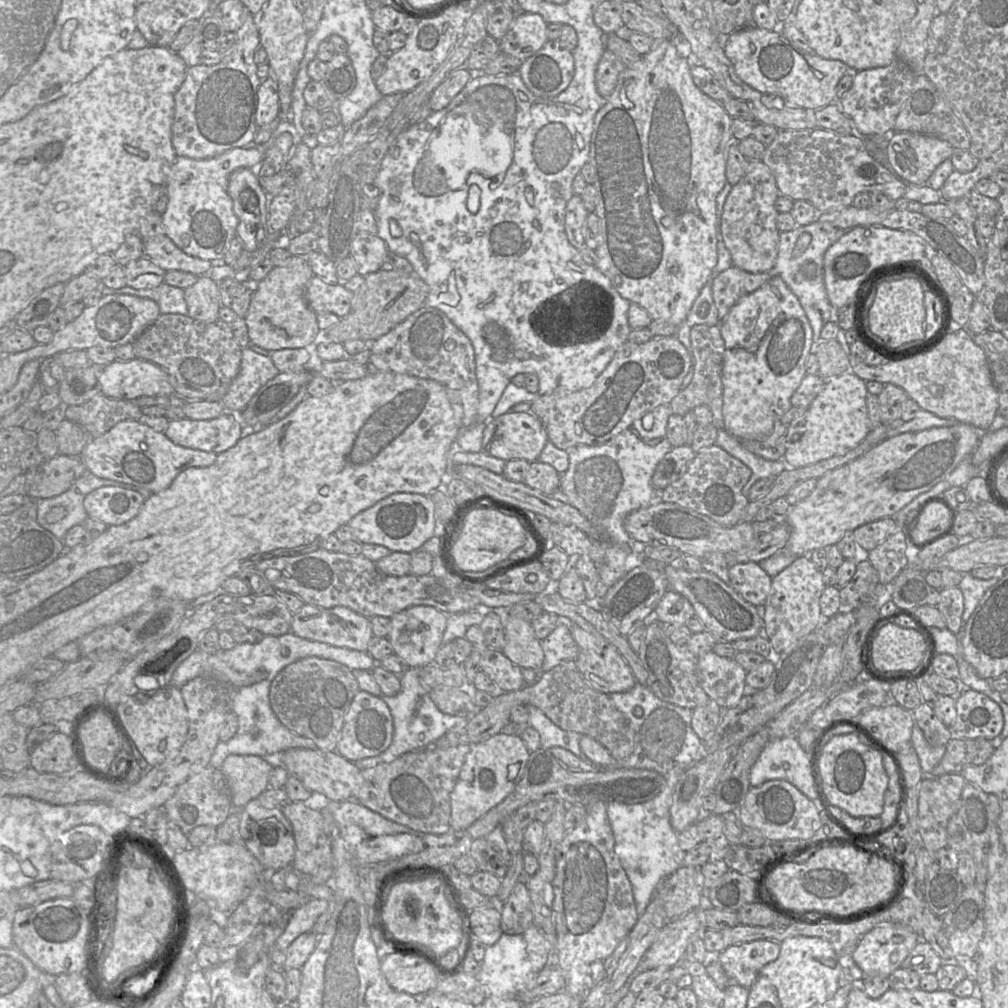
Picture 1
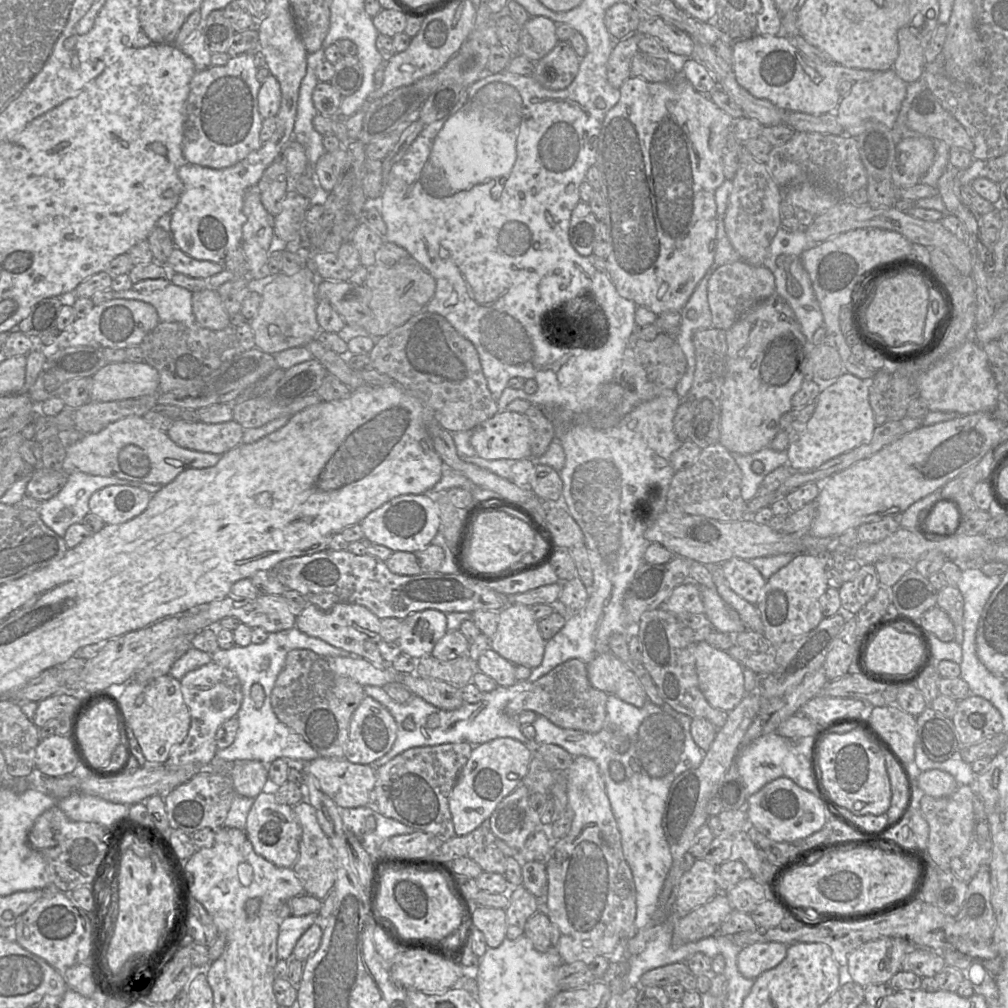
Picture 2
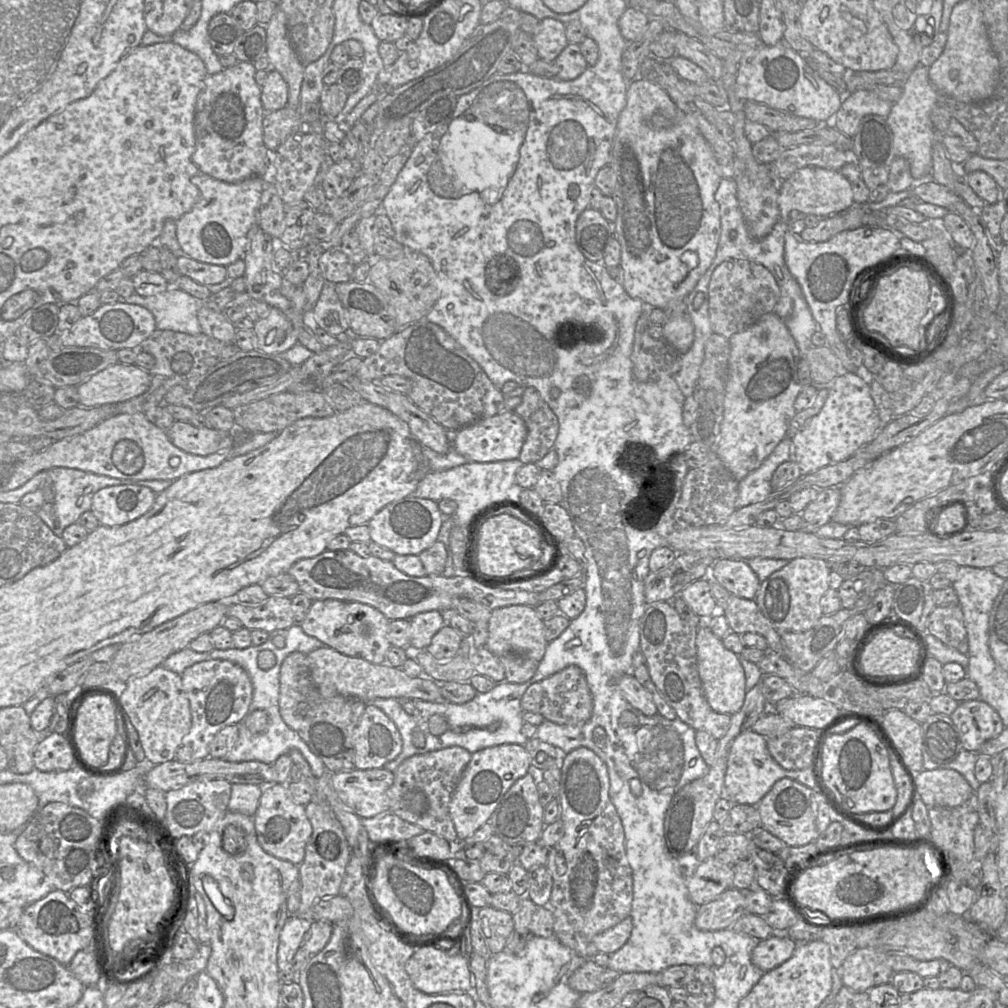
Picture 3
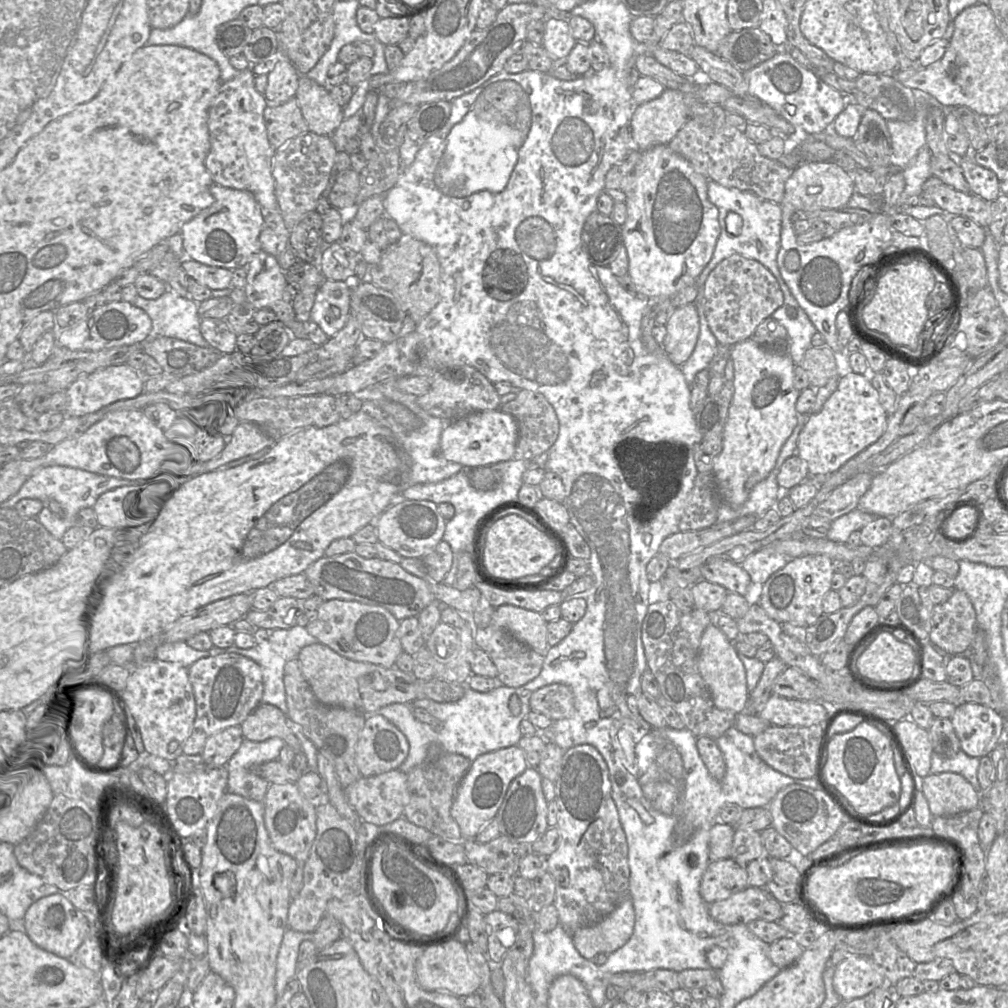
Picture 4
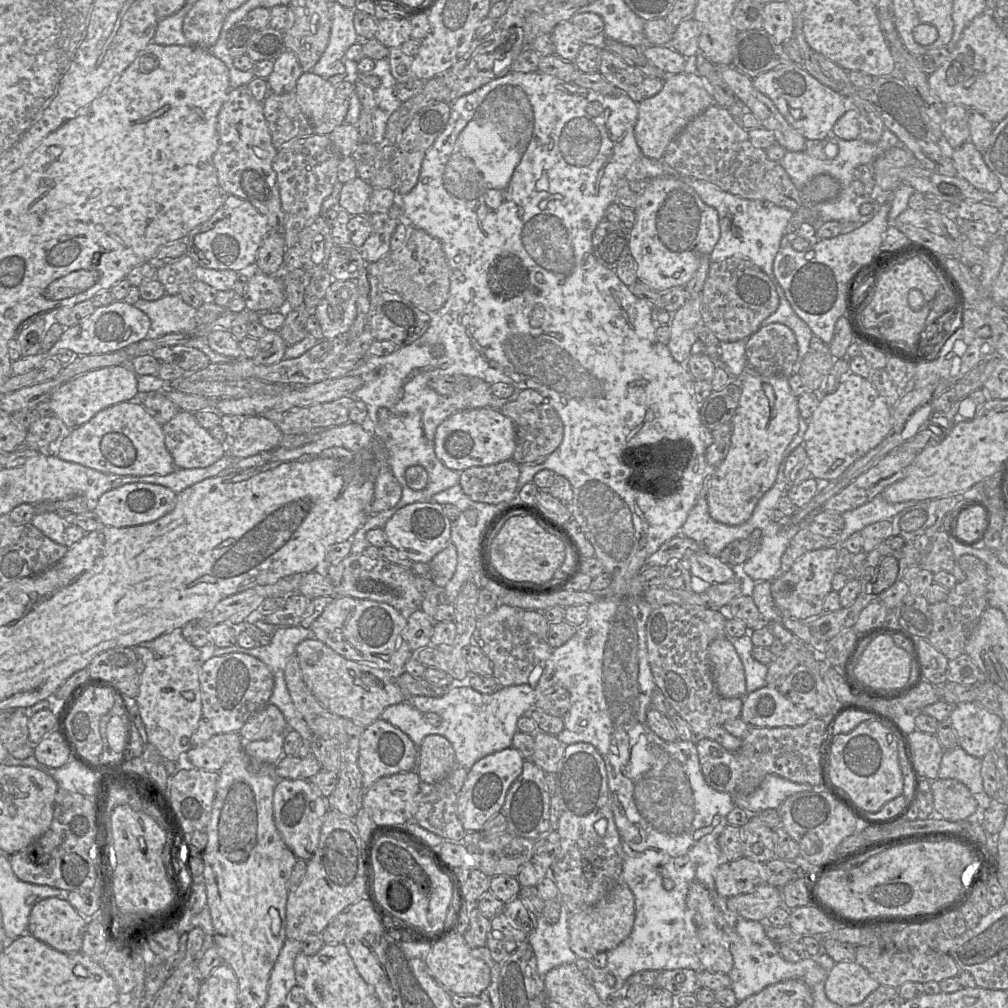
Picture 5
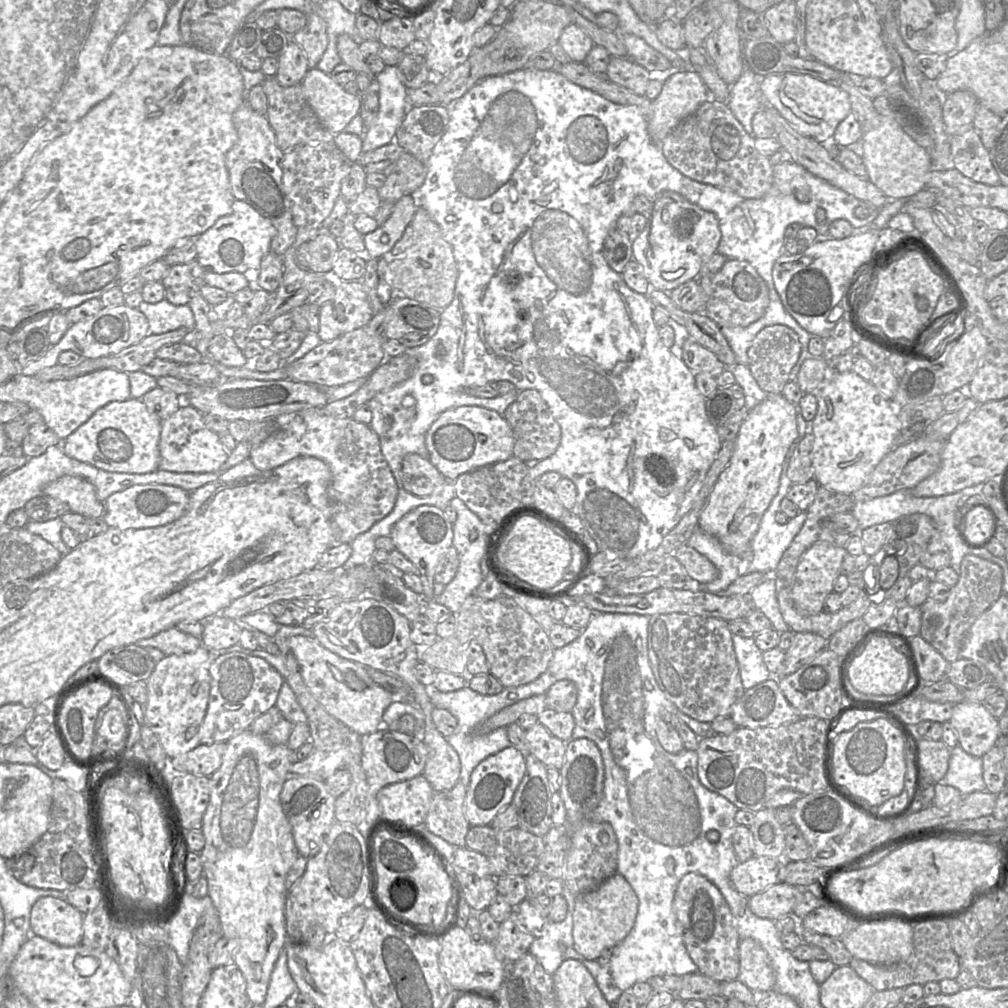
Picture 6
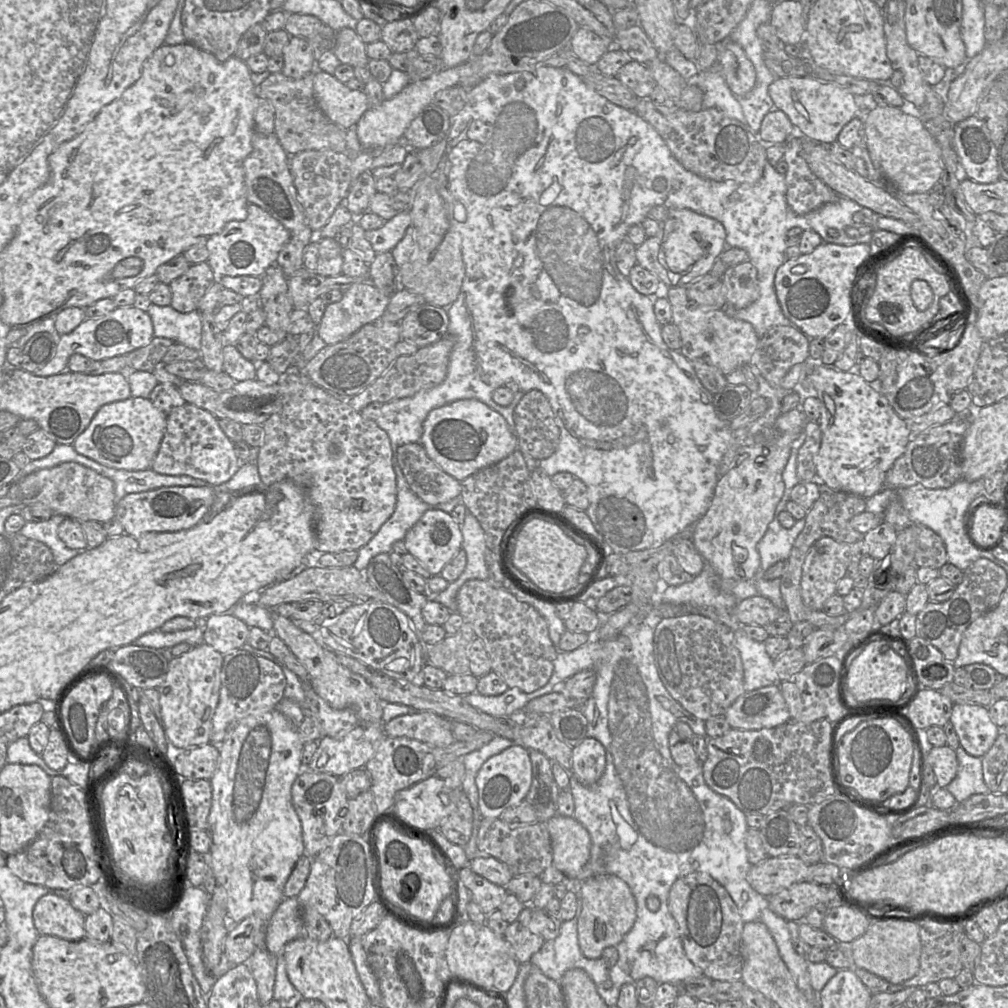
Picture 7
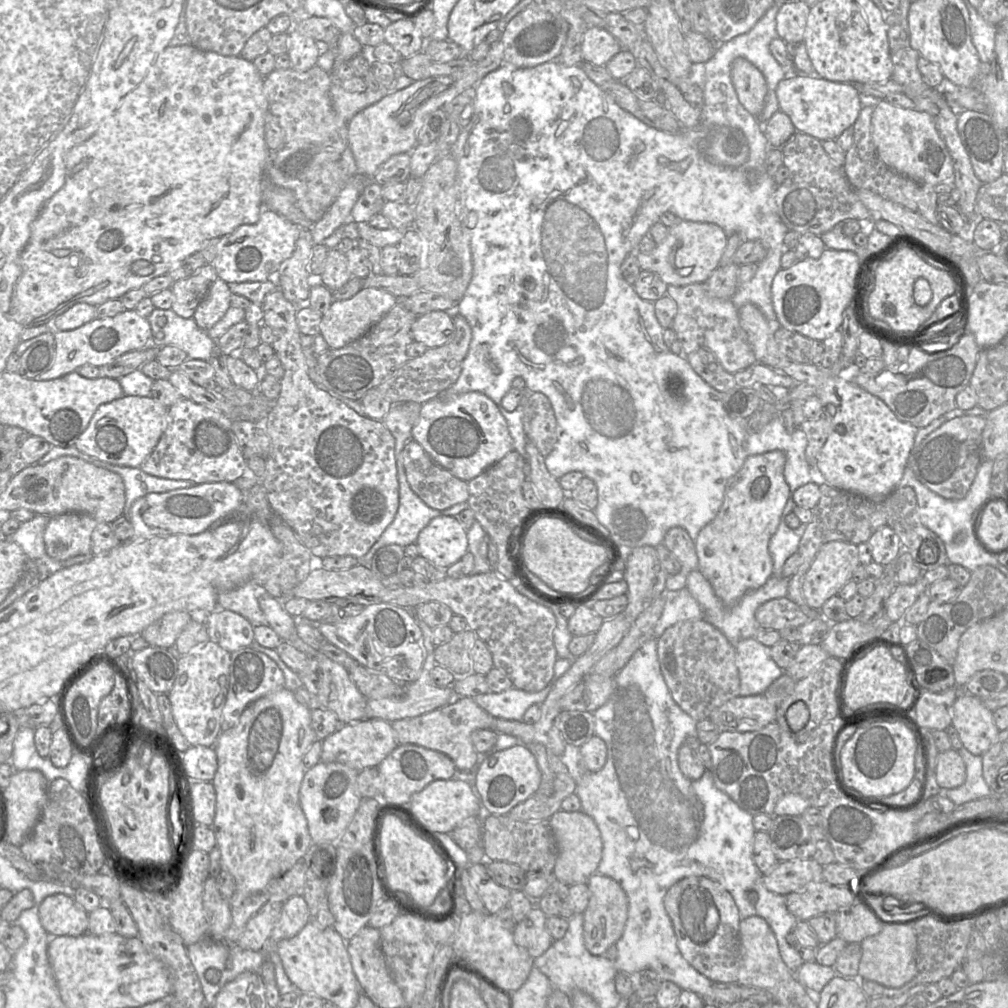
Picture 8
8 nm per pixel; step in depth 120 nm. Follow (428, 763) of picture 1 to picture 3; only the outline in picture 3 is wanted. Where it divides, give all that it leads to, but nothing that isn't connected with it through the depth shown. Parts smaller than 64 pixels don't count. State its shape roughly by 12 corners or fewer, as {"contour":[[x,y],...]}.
{"contour":[[451,746],[393,771],[389,811],[449,842],[449,803],[471,755]]}

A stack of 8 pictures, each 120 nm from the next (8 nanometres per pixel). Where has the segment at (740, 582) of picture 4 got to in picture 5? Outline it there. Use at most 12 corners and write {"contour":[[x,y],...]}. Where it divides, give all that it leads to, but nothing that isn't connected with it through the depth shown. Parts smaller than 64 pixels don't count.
{"contour":[[701,549],[686,558],[709,584],[740,578],[739,570]]}

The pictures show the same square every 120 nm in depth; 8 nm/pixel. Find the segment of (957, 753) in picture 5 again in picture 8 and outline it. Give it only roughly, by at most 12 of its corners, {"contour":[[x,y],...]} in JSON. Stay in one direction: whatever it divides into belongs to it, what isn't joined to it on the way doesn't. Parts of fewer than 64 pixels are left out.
{"contour":[[965,747],[958,752],[966,781],[941,789],[955,805],[992,795],[983,777],[982,756]]}

